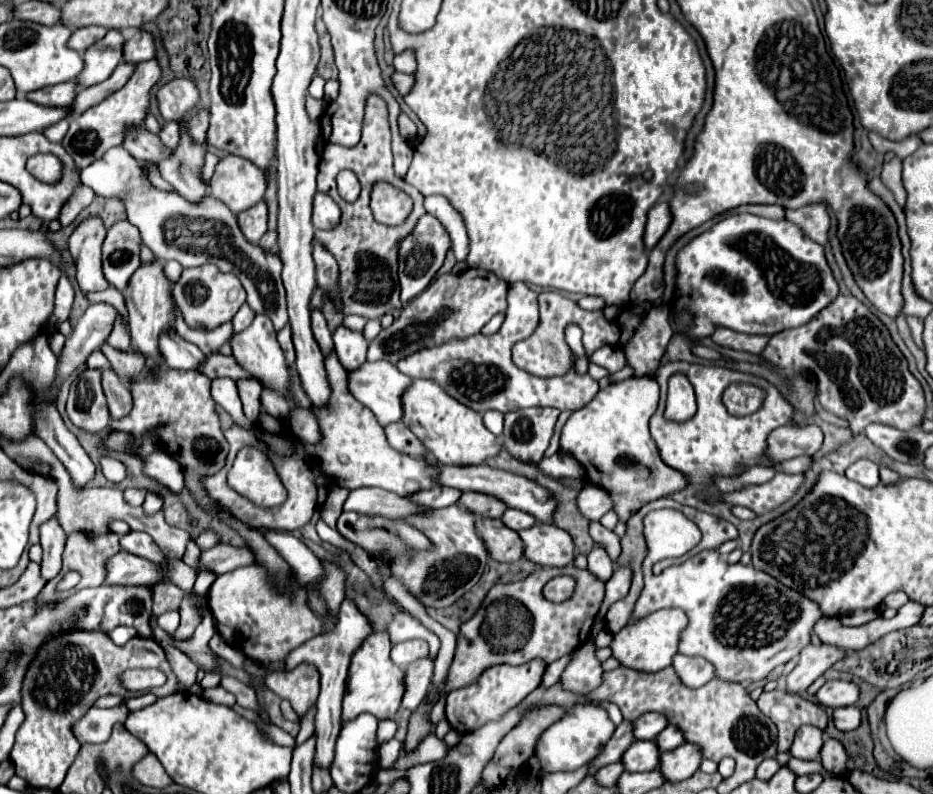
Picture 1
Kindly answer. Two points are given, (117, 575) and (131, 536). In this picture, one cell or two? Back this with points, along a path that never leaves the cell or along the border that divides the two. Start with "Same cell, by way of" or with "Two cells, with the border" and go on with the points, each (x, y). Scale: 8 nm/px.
Two cells, with the border (121, 550), (160, 564)

